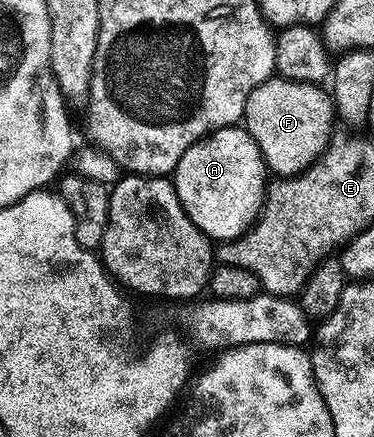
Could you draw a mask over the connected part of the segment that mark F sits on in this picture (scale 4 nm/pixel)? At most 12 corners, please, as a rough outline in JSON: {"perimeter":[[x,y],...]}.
{"perimeter":[[265,79],[242,114],[278,177],[309,170],[335,134],[331,92]]}

